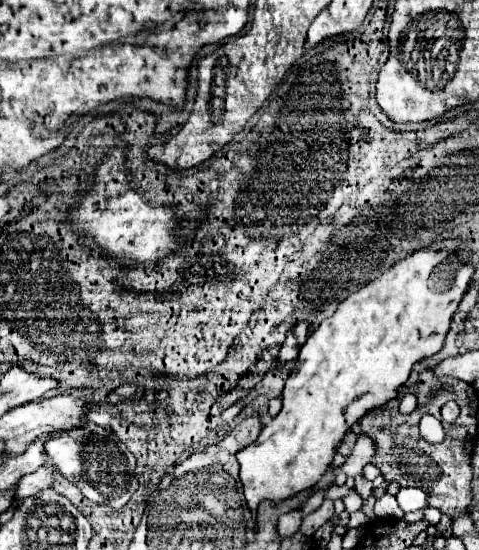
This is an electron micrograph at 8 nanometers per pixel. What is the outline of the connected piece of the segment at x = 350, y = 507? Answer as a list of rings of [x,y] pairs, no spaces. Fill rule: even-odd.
[[[352,490],[348,496],[344,496],[342,498],[344,500],[344,506],[346,506],[346,510],[352,514],[352,512],[356,512],[356,510],[360,510],[360,506],[362,506],[362,498],[356,490]]]

